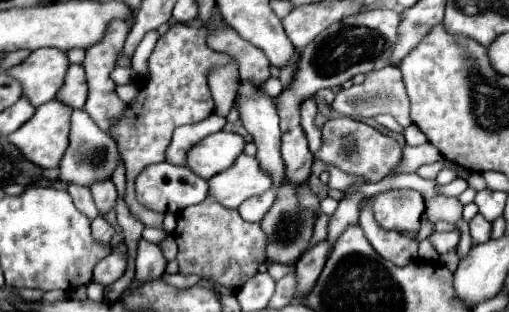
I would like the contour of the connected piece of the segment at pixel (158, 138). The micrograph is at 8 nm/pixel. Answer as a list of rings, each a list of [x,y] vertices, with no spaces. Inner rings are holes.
[[[176,22],[156,44],[154,52],[148,60],[148,76],[144,78],[138,96],[126,106],[124,114],[112,124],[110,136],[118,142],[124,166],[126,166],[126,204],[130,212],[142,220],[146,226],[162,228],[164,214],[152,212],[144,208],[136,200],[134,180],[140,174],[142,168],[148,164],[158,164],[166,160],[166,150],[172,140],[174,128],[182,124],[194,124],[204,118],[208,118],[214,110],[214,102],[208,90],[208,72],[212,68],[224,66],[230,62],[230,56],[218,54],[206,46],[206,34],[208,30],[186,26]]]

